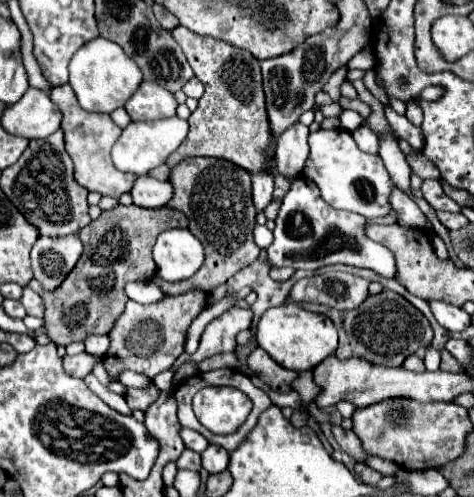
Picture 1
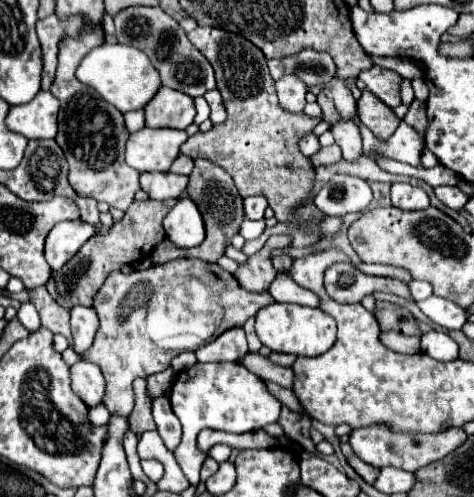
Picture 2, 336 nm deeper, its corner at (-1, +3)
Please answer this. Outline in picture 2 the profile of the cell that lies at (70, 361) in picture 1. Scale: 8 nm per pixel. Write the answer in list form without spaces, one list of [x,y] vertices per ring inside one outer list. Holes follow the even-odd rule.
[[[80,361],[70,367],[72,389],[86,403],[86,407],[98,407],[104,397],[104,377],[98,365],[90,361]]]

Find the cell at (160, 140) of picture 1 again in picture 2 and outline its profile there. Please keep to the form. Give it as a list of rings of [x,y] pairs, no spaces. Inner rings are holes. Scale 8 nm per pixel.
[[[144,127],[136,133],[130,133],[126,143],[126,163],[138,169],[140,173],[166,171],[170,167],[148,167],[148,165],[172,165],[180,153],[180,145],[186,139],[188,139],[186,131]]]

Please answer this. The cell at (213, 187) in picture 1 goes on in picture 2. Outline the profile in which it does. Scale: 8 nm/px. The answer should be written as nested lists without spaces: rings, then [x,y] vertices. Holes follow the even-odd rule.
[[[204,159],[194,161],[194,171],[190,173],[190,183],[188,183],[186,193],[198,205],[198,209],[204,215],[206,239],[196,249],[182,249],[175,247],[169,239],[164,238],[152,251],[152,257],[156,263],[168,263],[168,261],[180,259],[180,257],[192,257],[192,259],[216,263],[218,257],[224,255],[224,247],[230,243],[230,237],[234,233],[238,233],[238,227],[244,221],[242,197],[238,195],[238,189],[234,185],[232,177],[220,165],[214,165],[212,161],[204,161]]]

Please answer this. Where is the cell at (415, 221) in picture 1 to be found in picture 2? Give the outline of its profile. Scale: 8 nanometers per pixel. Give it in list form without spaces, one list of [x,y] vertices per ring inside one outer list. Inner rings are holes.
[[[340,119],[338,123],[334,123],[330,127],[330,131],[332,131],[336,143],[342,149],[344,159],[352,161],[352,159],[356,159],[356,157],[362,155],[362,137],[360,137],[360,131],[358,131],[356,123]]]

